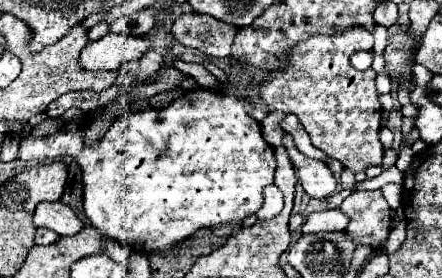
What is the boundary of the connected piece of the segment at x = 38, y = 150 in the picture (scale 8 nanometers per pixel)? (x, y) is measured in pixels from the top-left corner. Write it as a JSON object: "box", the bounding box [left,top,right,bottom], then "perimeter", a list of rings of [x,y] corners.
{"box":[19,88,275,254],"perimeter":[[[197,88],[197,92],[187,92],[185,96],[177,98],[173,104],[169,104],[163,110],[149,110],[149,112],[131,113],[118,117],[113,126],[109,128],[109,132],[101,138],[101,142],[95,148],[85,148],[83,146],[83,122],[67,122],[55,136],[49,138],[21,138],[21,148],[19,148],[19,158],[21,160],[33,160],[33,162],[45,162],[57,156],[73,156],[81,170],[83,170],[83,184],[85,184],[85,196],[83,196],[83,206],[85,206],[85,214],[91,220],[91,224],[101,230],[101,234],[119,240],[127,250],[131,252],[143,252],[143,254],[153,254],[153,252],[169,252],[173,248],[177,248],[185,238],[191,238],[197,230],[201,228],[209,228],[209,226],[217,226],[217,224],[237,224],[247,216],[257,214],[257,210],[263,206],[263,188],[273,184],[273,172],[275,172],[275,156],[273,156],[273,148],[261,138],[261,126],[257,120],[253,120],[249,116],[249,110],[253,108],[251,102],[237,98],[237,96],[227,96],[227,94],[217,94],[217,92],[207,92],[203,88]]]}

